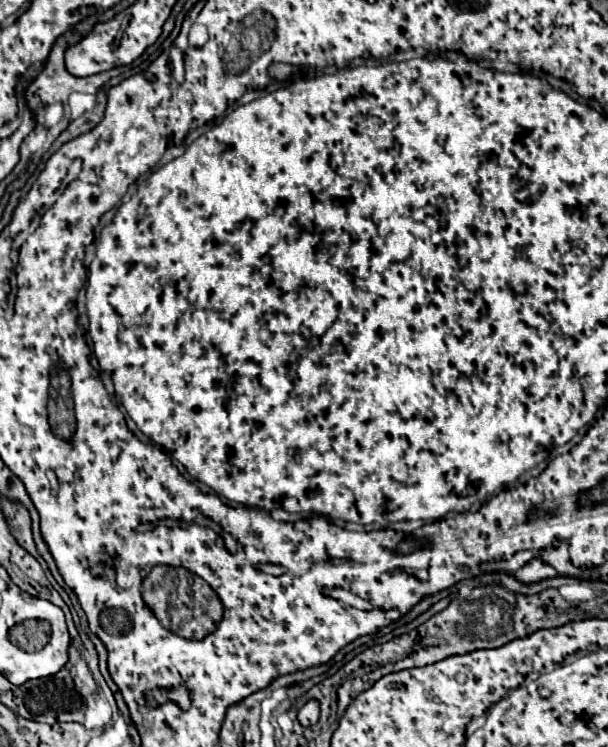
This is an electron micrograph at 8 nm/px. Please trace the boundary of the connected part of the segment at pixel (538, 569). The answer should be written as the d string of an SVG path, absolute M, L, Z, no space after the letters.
M538 555L538 557L530 559L528 563L524 563L522 567L518 567L516 571L512 571L512 575L518 581L532 583L532 581L540 581L540 579L546 579L546 577L554 577L556 575L556 569L550 563L544 563L542 557Z

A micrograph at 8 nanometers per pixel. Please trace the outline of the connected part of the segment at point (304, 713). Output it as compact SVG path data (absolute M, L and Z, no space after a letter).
M310 699L300 711L298 711L298 721L308 727L308 725L314 725L320 717L320 703L316 699Z

